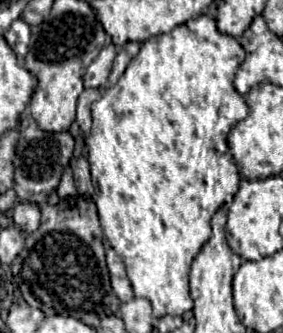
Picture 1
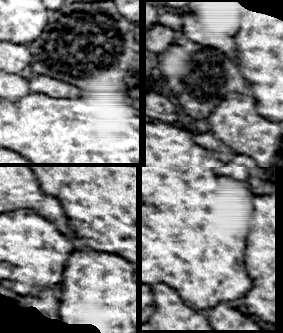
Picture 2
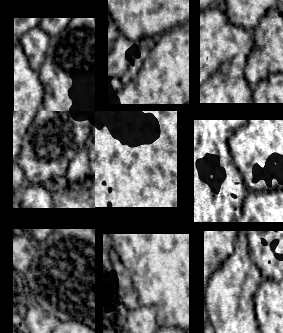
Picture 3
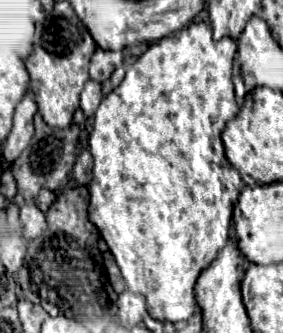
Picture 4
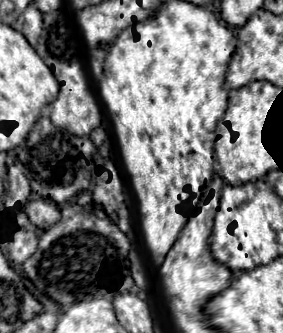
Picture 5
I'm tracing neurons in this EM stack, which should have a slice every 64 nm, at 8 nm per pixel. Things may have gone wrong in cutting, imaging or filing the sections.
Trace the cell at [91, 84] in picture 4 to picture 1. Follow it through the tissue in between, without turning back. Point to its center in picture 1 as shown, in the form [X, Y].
[87, 99]

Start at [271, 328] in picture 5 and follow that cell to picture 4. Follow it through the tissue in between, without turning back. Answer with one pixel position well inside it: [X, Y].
[274, 293]

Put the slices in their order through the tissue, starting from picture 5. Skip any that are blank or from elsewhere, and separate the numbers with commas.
5, 2, 1, 3, 4

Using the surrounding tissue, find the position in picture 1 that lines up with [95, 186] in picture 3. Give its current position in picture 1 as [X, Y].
[106, 200]

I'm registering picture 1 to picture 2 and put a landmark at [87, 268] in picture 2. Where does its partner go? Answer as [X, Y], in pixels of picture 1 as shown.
[256, 160]

